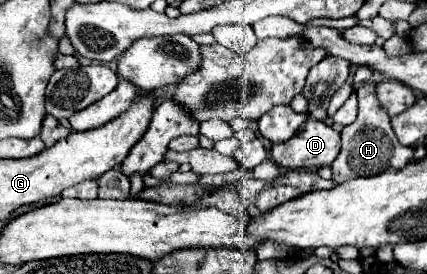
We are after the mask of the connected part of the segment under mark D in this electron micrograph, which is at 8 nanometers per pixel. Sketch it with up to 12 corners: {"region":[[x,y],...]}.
{"region":[[305,120],[293,138],[271,146],[283,168],[329,166],[339,132]]}

